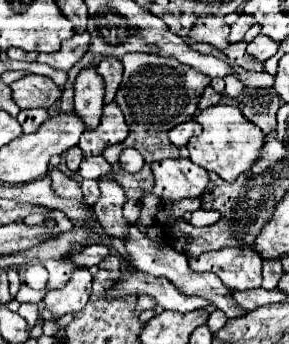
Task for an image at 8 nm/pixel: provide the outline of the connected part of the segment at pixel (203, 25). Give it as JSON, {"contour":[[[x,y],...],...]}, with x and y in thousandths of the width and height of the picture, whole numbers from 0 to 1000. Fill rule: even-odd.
{"contour":[[[716,47],[716,52],[689,52],[661,93],[654,93],[654,110],[675,116],[675,122],[716,122],[758,145],[785,140],[785,105],[792,105],[792,76],[779,70],[772,52],[751,52],[751,47]]]}

